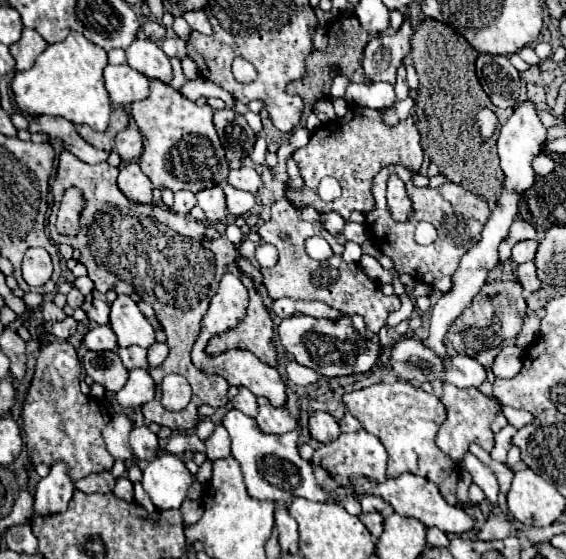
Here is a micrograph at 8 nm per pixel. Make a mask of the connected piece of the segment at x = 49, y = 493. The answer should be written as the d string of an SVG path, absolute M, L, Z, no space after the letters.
M53 464L49 476L45 476L35 490L33 516L51 516L67 510L67 504L75 492L73 482L67 476L63 464Z

